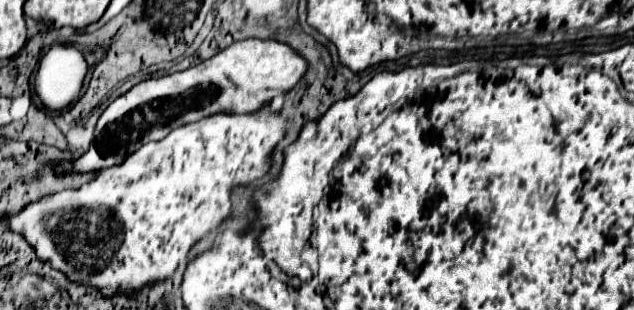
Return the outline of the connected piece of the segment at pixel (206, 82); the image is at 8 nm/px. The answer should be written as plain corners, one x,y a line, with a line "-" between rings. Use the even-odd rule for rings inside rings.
257,38
235,42
183,72
151,76
109,102
95,124
95,140
89,150
75,160
55,162
53,172
55,176
65,176
71,172
83,174
109,168
123,162
141,144
161,140
179,124
189,124
215,112
253,112
277,94
291,90
305,70
307,60
287,44

